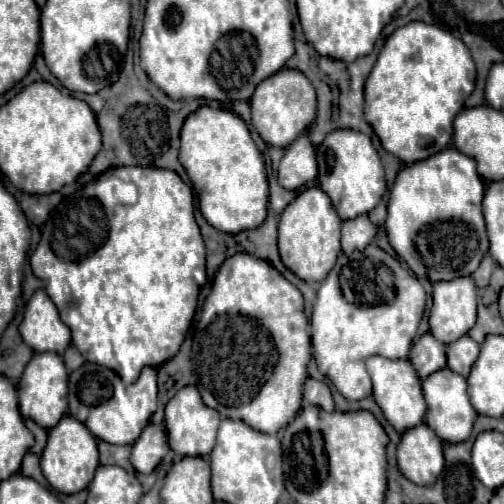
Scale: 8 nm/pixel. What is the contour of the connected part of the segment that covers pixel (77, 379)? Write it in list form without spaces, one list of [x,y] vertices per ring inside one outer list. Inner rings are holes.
[[[84,362],[68,376],[68,414],[80,420],[98,440],[108,444],[134,444],[156,410],[156,370],[144,368],[134,384],[124,384],[106,366]]]

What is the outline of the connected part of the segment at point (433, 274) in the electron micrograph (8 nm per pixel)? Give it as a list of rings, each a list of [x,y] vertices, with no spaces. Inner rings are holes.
[[[444,148],[442,152],[426,160],[406,164],[398,172],[388,198],[386,232],[390,246],[410,266],[414,274],[416,274],[416,250],[418,250],[424,258],[424,264],[428,266],[428,278],[432,282],[452,280],[454,276],[472,274],[478,268],[482,256],[488,252],[488,236],[482,216],[482,198],[484,198],[484,182],[476,172],[476,162],[470,156],[458,152],[456,148]]]

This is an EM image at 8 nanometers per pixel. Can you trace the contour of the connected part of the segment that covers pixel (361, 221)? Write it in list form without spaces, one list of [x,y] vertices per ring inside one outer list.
[[[356,216],[352,220],[342,222],[342,250],[354,252],[366,248],[376,234],[376,226],[368,220],[368,216]]]

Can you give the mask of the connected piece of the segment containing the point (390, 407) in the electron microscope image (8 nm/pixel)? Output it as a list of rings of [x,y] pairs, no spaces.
[[[370,356],[366,360],[366,370],[374,384],[372,396],[380,404],[384,418],[396,428],[396,432],[402,434],[408,428],[414,428],[416,424],[420,424],[424,420],[426,404],[424,404],[424,396],[422,396],[422,388],[420,388],[420,378],[416,376],[416,370],[412,368],[408,358],[388,360],[384,356]]]

